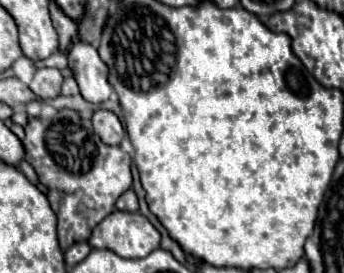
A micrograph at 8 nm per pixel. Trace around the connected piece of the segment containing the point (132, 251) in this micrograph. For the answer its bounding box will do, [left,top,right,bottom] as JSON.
[89,211,161,257]

